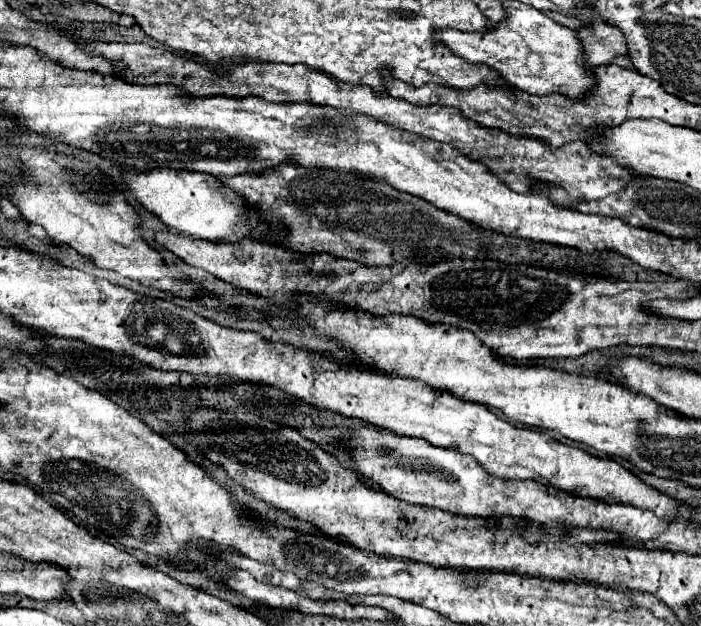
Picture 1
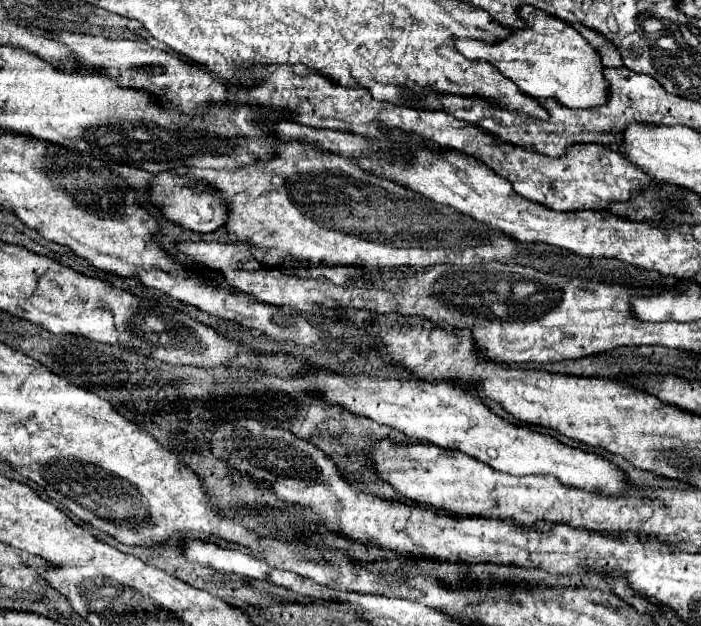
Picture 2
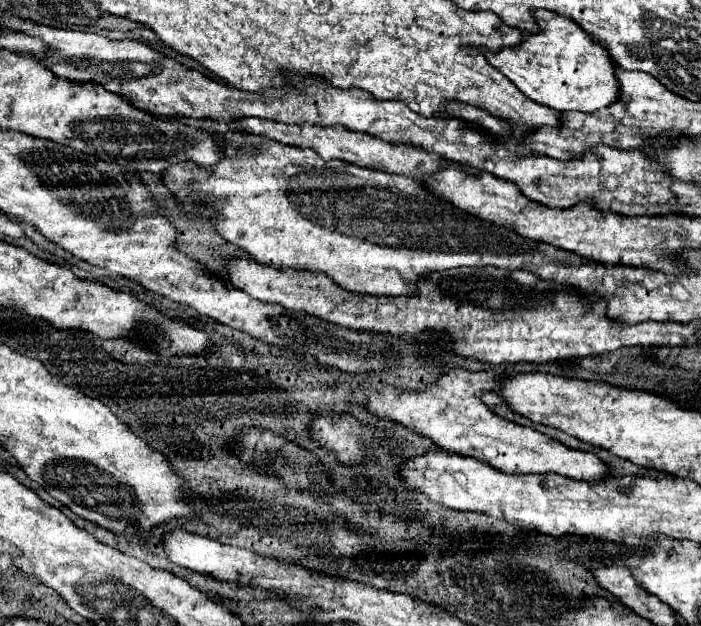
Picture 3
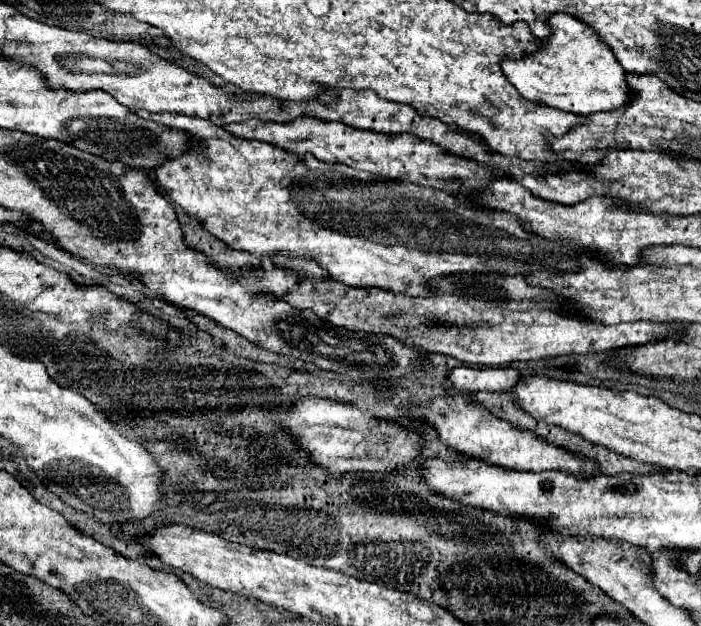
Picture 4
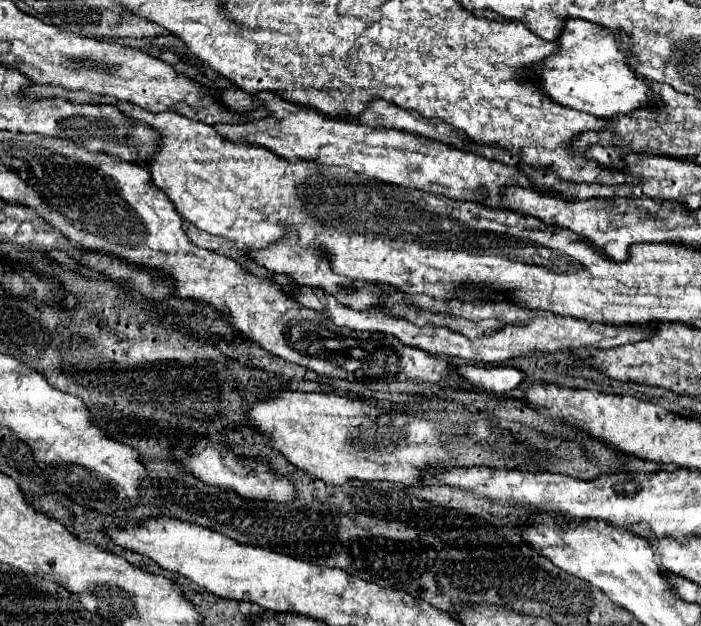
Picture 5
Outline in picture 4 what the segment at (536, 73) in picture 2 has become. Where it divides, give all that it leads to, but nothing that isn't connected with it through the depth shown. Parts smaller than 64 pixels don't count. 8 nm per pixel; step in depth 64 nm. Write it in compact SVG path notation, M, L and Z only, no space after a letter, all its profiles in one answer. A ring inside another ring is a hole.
M552 14L548 26L550 36L540 42L540 50L518 60L504 58L500 62L502 72L516 90L526 100L584 116L624 106L626 98L630 98L630 88L624 78L626 72L594 30L568 14Z

